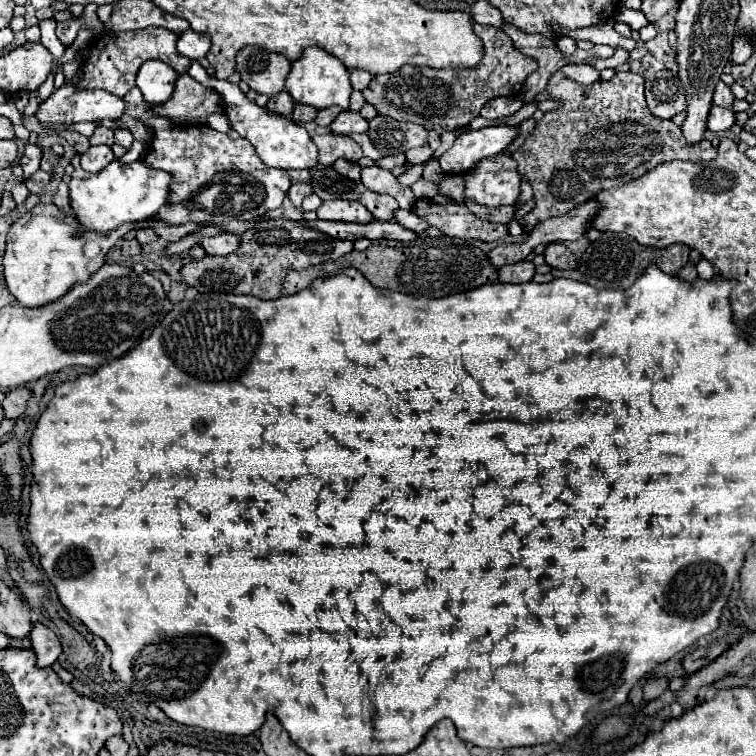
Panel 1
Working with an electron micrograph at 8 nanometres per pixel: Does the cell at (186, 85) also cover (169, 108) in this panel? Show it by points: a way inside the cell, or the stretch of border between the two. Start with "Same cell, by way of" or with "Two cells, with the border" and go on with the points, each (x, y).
Same cell, by way of (179, 98)

